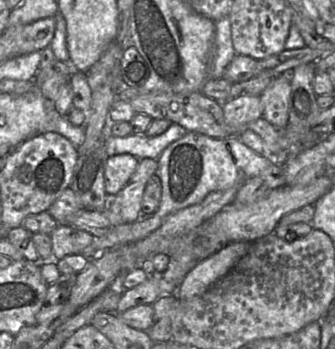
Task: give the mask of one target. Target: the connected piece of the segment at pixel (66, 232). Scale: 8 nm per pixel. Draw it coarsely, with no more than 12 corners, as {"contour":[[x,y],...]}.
{"contour":[[57,225],[49,236],[55,261],[83,254],[90,233]]}

